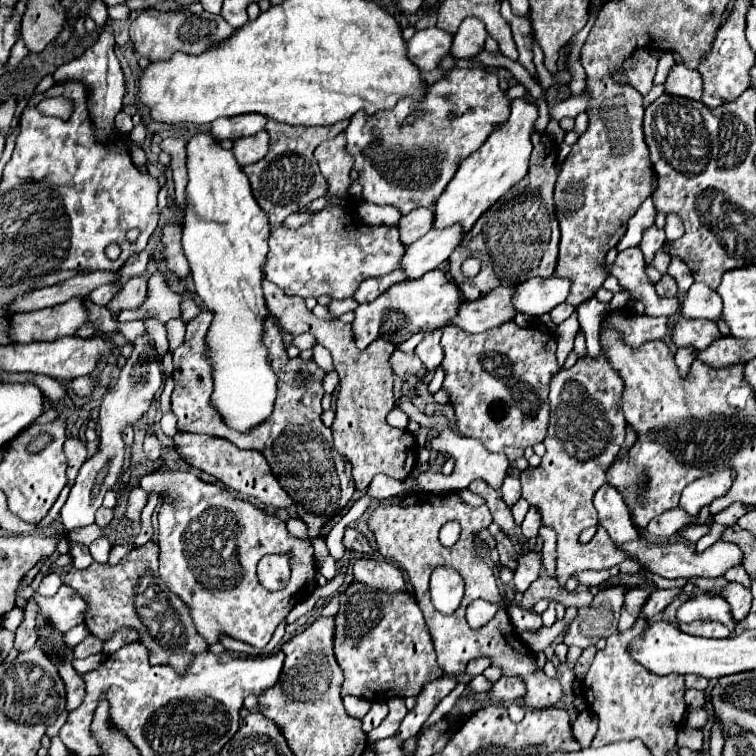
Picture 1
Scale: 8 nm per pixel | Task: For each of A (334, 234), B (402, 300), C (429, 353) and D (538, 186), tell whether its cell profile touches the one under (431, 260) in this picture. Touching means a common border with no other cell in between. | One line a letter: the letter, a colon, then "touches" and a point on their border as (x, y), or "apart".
A: touches (402, 257)
B: touches (421, 275)
C: apart
D: touches (457, 246)

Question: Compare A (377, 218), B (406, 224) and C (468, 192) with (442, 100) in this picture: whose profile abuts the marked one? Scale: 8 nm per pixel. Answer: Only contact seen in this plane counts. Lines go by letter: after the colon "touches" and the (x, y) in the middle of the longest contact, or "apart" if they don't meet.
A: touches (383, 204)
B: touches (417, 208)
C: touches (471, 153)

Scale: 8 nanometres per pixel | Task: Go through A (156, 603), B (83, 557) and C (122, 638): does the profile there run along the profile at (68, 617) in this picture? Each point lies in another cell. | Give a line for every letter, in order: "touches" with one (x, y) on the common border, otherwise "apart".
A: touches (79, 596)
B: apart
C: apart

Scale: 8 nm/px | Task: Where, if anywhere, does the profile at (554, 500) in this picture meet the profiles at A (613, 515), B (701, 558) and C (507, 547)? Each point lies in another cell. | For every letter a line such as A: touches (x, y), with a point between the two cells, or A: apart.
A: touches (598, 518)
B: touches (625, 551)
C: apart

